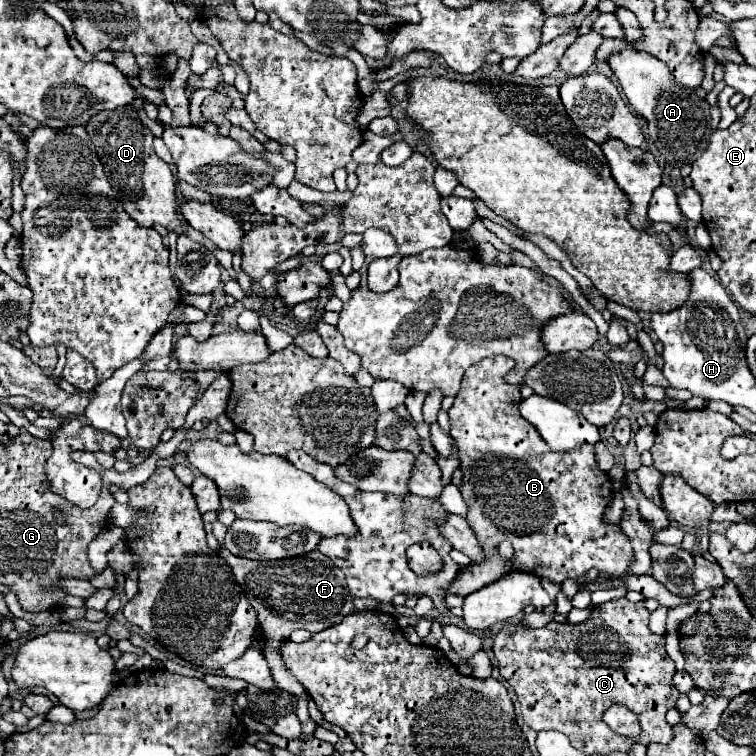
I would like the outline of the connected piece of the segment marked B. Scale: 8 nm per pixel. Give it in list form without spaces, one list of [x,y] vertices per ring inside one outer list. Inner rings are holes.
[[[504,355],[486,357],[480,363],[472,365],[462,379],[462,387],[454,399],[454,405],[448,411],[450,417],[450,435],[456,441],[460,451],[460,467],[464,471],[462,479],[462,497],[468,505],[466,521],[472,527],[478,543],[482,545],[484,559],[480,563],[464,565],[456,577],[448,583],[444,593],[470,595],[490,583],[496,583],[500,577],[512,571],[526,571],[540,579],[550,579],[552,583],[562,583],[574,579],[578,583],[586,581],[588,569],[598,569],[598,583],[622,579],[628,575],[628,569],[634,561],[632,543],[622,533],[620,525],[608,523],[604,513],[612,501],[614,489],[608,473],[600,471],[594,455],[594,445],[580,447],[576,451],[556,453],[536,435],[536,429],[520,415],[518,401],[520,385],[506,383],[506,375],[514,369],[514,359]],[[510,541],[514,547],[512,563],[506,563],[498,555],[498,543]]]

